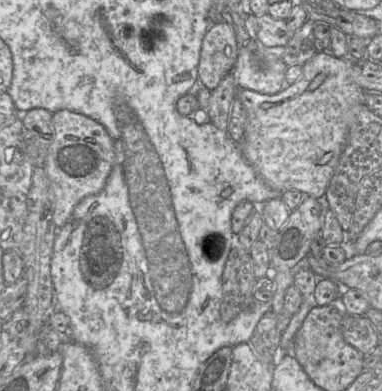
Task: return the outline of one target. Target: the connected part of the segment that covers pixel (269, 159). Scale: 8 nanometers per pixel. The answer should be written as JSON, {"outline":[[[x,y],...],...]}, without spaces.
{"outline":[[[329,49],[316,53],[309,61],[302,66],[302,76],[300,79],[290,85],[287,89],[273,95],[261,94],[250,89],[238,89],[237,98],[239,98],[247,111],[247,124],[245,135],[240,143],[240,148],[245,159],[251,164],[256,173],[264,180],[264,182],[272,189],[286,192],[289,190],[298,190],[305,196],[316,198],[320,201],[324,200],[327,186],[332,178],[335,169],[338,165],[339,157],[346,144],[348,132],[352,124],[352,116],[354,115],[354,108],[362,104],[365,105],[366,91],[361,88],[352,77],[353,61],[346,58],[335,57]]]}

